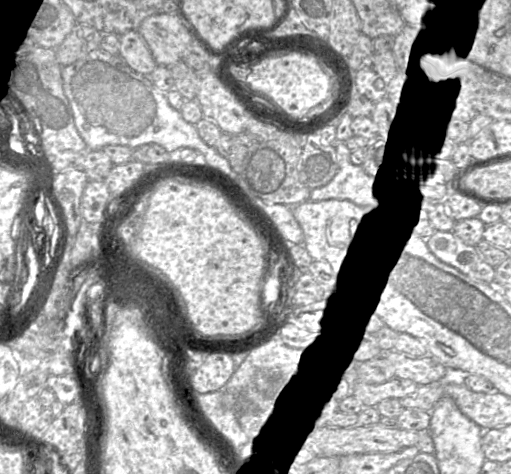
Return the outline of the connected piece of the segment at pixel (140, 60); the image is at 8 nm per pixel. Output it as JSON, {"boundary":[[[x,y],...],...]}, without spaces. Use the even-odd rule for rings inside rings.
{"boundary":[[[138,30],[120,35],[119,55],[135,71],[150,75],[157,63]]]}

